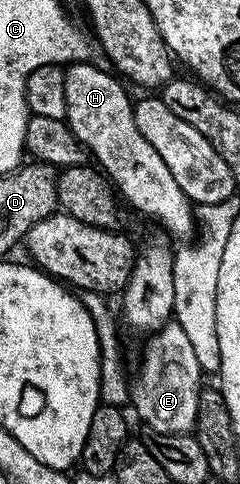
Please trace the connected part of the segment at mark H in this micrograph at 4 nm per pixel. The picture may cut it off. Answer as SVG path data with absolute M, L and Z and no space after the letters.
M94 63L65 66L66 124L100 166L101 172L112 182L125 204L127 201L132 208L155 217L171 238L193 238L196 230L195 206L184 195L176 179L172 179L172 171L168 171L156 147L152 147L152 143L140 135L134 118L134 105L126 94L127 86L113 72L110 73L97 69Z

